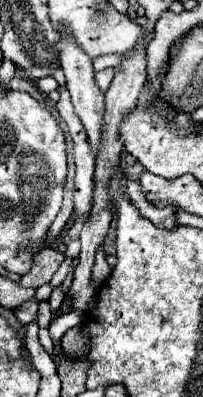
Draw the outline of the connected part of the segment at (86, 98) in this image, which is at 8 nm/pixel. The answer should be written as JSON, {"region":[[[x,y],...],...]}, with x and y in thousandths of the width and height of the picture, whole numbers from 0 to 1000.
{"region":[[[300,88],[300,103],[291,103],[291,149],[300,149],[300,174],[330,194],[330,224],[350,234],[369,285],[389,290],[389,300],[399,300],[419,330],[429,330],[448,380],[478,395],[478,385],[498,375],[498,310],[507,310],[507,285],[517,285],[517,244],[507,244],[507,234],[488,229],[488,219],[468,214],[468,199],[458,199],[458,169],[448,169],[458,149],[429,144],[369,113],[369,103],[350,93],[320,93],[320,88]]]}

